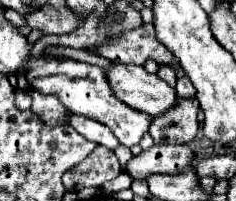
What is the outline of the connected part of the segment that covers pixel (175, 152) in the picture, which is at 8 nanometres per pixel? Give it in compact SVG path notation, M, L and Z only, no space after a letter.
M152 145L150 149L134 155L122 169L132 179L148 179L154 173L172 175L190 165L192 149L188 145Z

